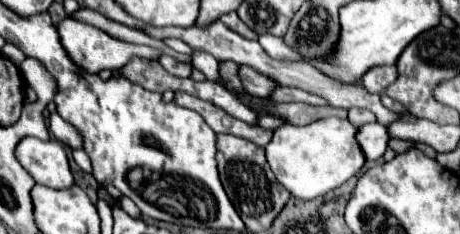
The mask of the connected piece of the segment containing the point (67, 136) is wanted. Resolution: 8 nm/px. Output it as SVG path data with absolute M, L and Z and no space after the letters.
M53 112L53 114L49 116L49 130L51 130L51 134L53 134L59 142L63 142L63 144L67 144L67 146L71 146L71 148L81 148L81 146L83 146L81 134L75 130L75 126L71 126L69 122L65 122L57 112Z

